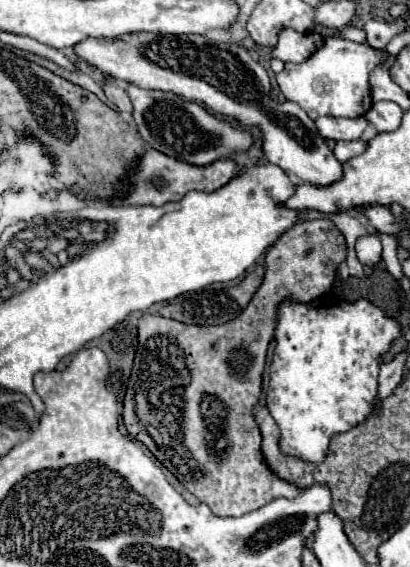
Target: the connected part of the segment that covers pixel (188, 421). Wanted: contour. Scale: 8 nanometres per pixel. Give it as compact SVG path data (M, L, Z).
M323 218L299 222L269 248L265 258L265 280L249 306L237 318L219 326L187 326L155 314L143 314L139 318L139 346L123 400L123 424L127 432L143 442L191 494L211 508L215 516L243 516L265 506L273 498L293 498L301 492L267 466L261 452L261 432L255 422L253 408L261 398L265 358L277 326L279 304L287 298L305 304L329 292L337 266L345 260L345 254L345 238L331 220Z

